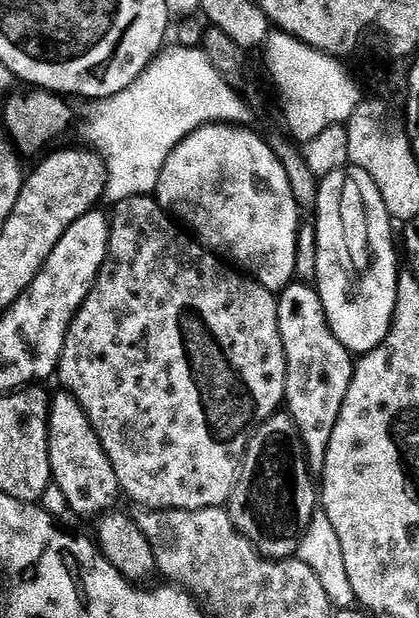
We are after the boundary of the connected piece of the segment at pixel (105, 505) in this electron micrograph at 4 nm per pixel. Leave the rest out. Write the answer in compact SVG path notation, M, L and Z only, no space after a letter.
M69 390L53 396L50 407L50 460L52 461L53 486L58 487L66 503L78 515L97 520L113 512L120 500L120 488L116 469L104 449L104 445L88 413Z

